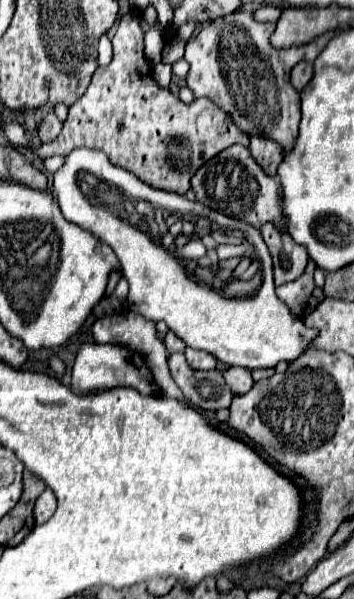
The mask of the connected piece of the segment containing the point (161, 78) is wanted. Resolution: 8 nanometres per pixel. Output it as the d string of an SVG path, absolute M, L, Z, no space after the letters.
M159 62L155 68L153 68L153 78L159 86L169 86L171 82L171 66L165 64L165 62Z

